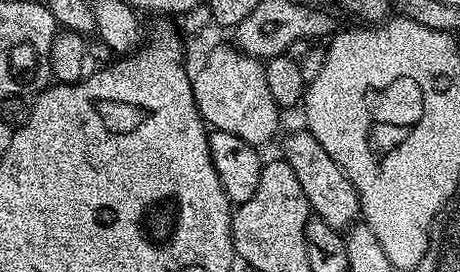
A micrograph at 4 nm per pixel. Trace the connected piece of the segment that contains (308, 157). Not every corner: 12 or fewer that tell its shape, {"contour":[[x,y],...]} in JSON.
{"contour":[[306,128],[285,140],[309,211],[347,231],[361,217],[344,169]]}

